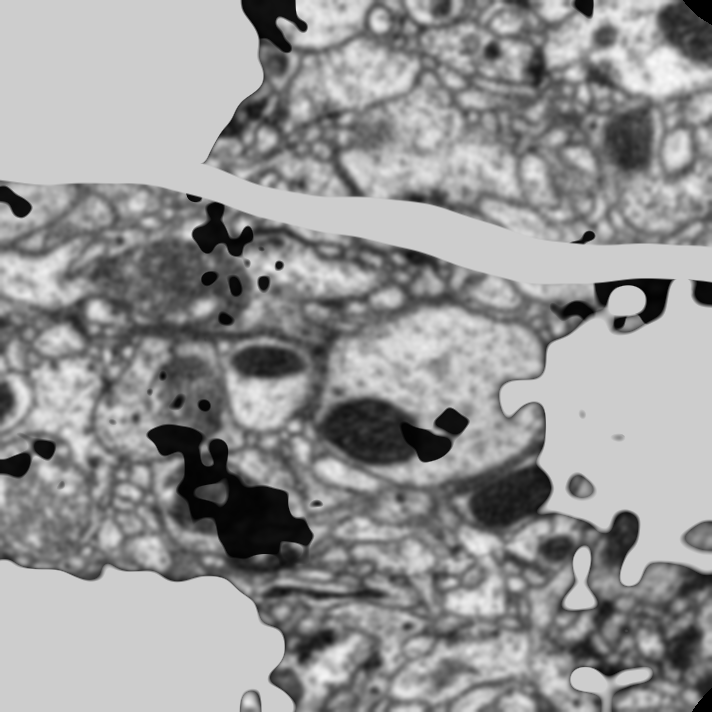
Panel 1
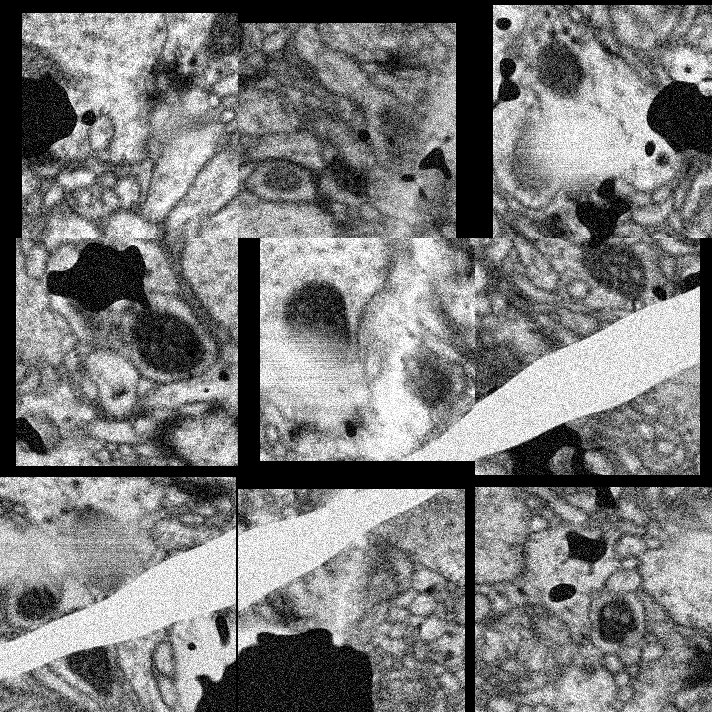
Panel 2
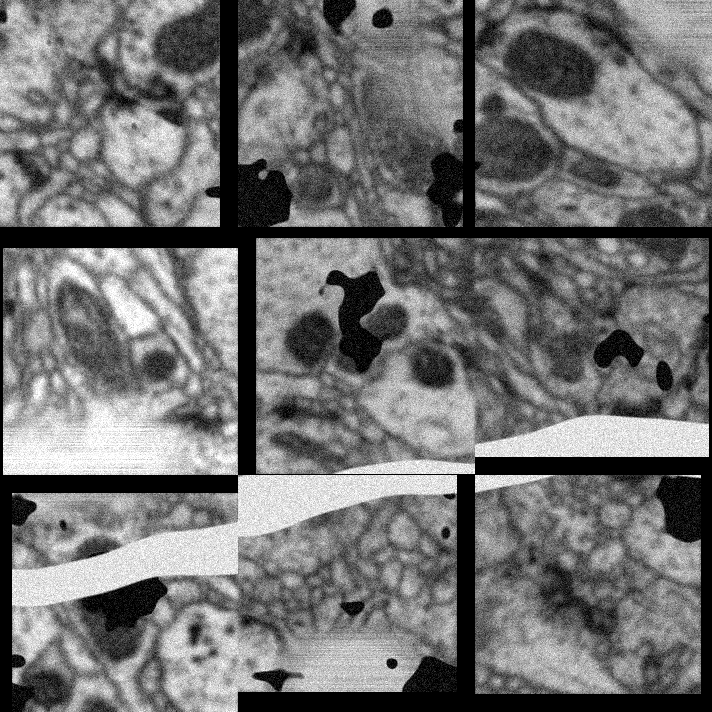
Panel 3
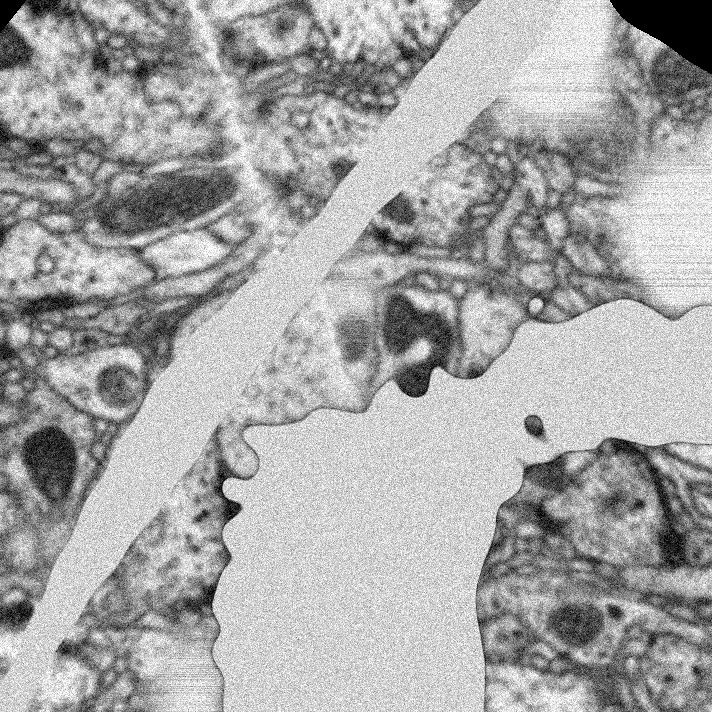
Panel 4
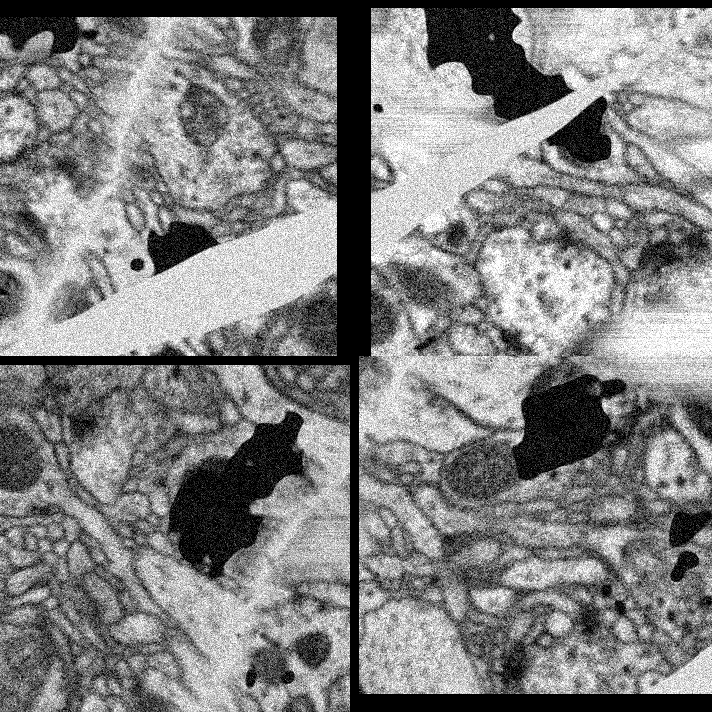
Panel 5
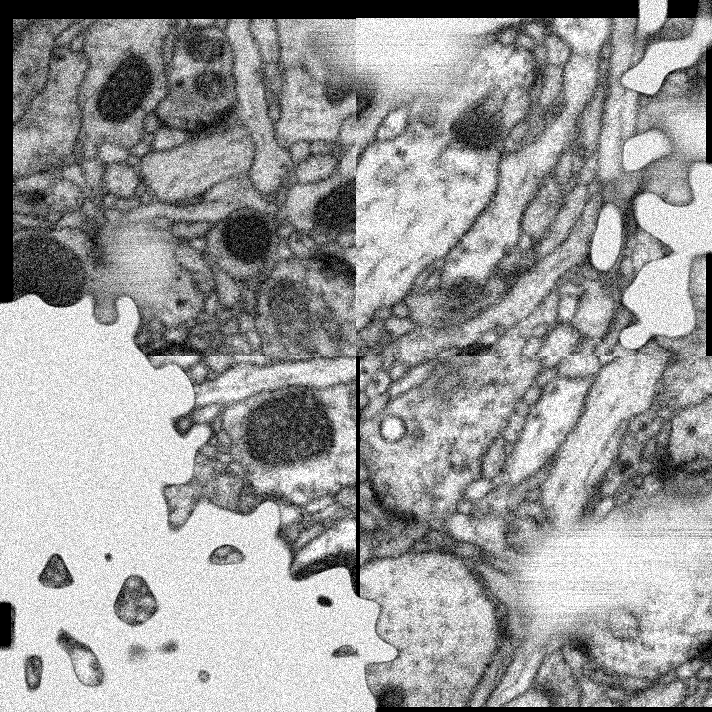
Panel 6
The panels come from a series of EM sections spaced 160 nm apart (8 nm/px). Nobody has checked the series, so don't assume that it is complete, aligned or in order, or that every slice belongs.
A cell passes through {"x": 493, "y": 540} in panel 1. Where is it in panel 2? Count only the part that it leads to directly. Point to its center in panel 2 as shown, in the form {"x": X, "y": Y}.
{"x": 228, "y": 387}

